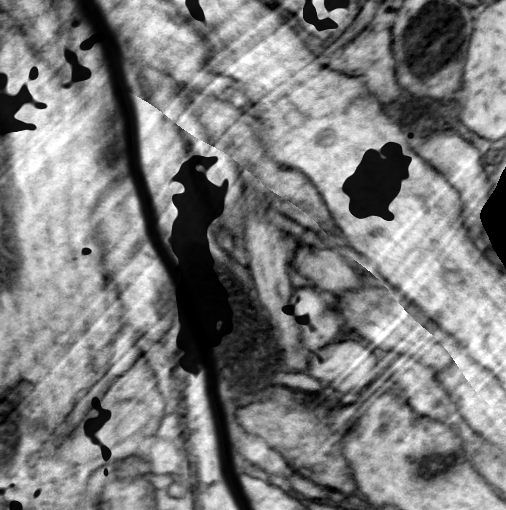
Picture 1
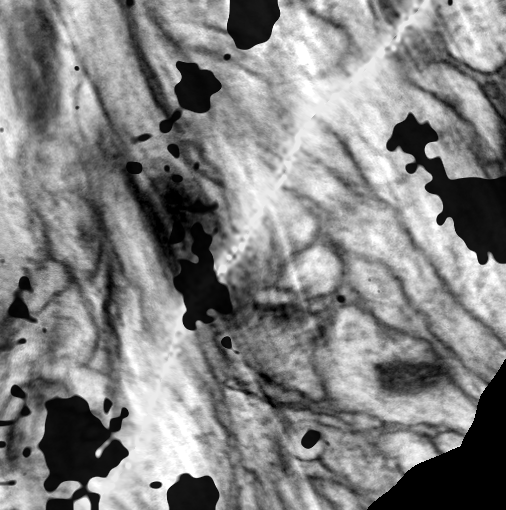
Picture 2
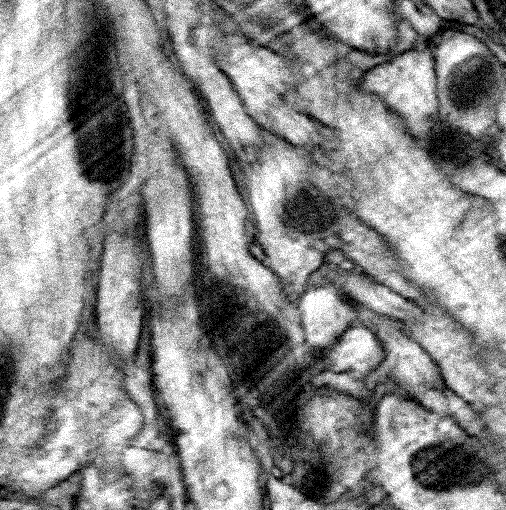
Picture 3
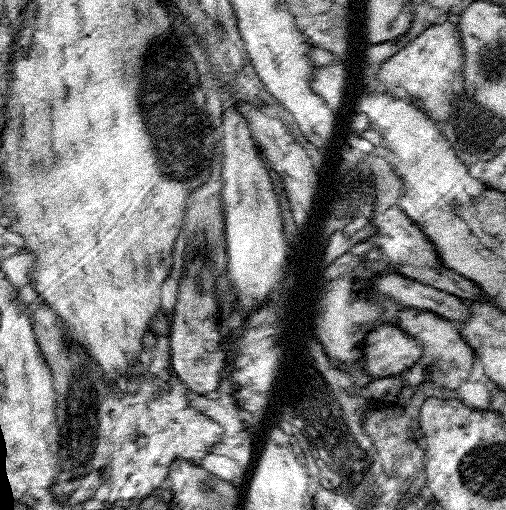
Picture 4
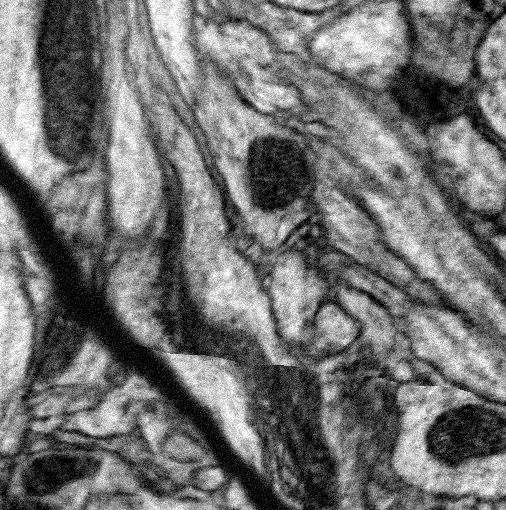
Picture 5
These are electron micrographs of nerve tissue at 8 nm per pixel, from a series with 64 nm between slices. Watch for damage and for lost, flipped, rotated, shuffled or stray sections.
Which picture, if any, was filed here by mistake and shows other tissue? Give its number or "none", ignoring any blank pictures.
none

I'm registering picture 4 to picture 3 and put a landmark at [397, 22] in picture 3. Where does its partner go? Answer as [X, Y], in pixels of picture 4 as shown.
[416, 5]

